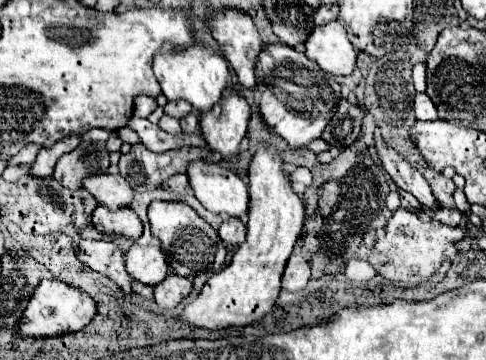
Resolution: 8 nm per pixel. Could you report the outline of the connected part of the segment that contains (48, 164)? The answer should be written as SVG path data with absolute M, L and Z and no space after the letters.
M66 138L62 142L56 142L50 148L42 148L36 156L36 160L30 164L30 176L34 178L48 178L52 176L52 170L58 162L58 158L70 150L74 150L74 146L80 144L80 138Z

